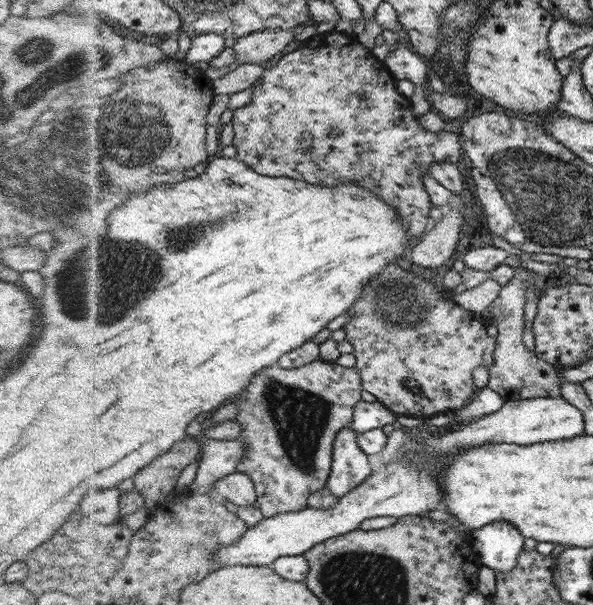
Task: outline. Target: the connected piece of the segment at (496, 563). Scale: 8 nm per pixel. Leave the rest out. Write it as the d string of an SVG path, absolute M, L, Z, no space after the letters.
M494 523L471 531L476 553L484 565L498 571L514 569L522 553L525 537L510 523Z

